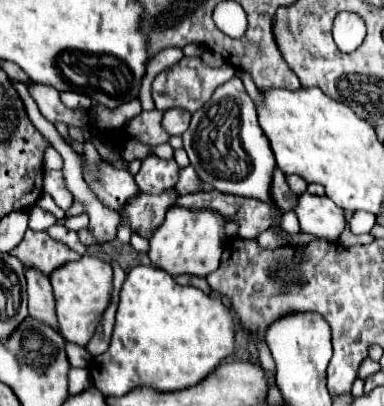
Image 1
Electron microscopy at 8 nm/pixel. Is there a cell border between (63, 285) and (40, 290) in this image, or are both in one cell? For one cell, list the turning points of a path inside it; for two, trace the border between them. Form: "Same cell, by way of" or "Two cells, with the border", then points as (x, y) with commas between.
Two cells, with the border (49, 276), (51, 286), (53, 289), (53, 296), (55, 301), (55, 314), (57, 317), (57, 324), (59, 330)

